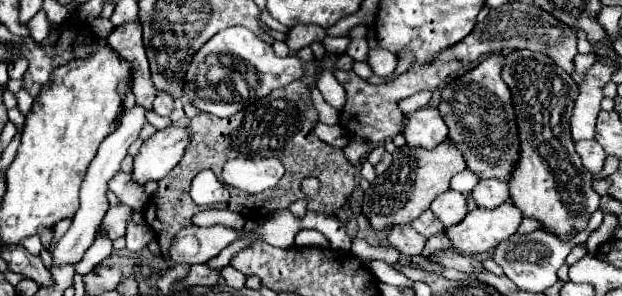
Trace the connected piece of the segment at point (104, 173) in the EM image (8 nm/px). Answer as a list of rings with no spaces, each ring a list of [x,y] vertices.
[[[140,105],[132,107],[132,109],[126,109],[122,113],[122,119],[120,119],[120,125],[118,129],[106,137],[98,149],[98,155],[94,157],[94,161],[90,163],[88,167],[88,173],[82,181],[82,189],[80,189],[80,209],[76,211],[76,215],[72,217],[72,225],[70,229],[66,231],[66,235],[56,243],[56,247],[52,249],[52,267],[62,267],[62,265],[74,265],[78,261],[82,261],[84,253],[88,251],[88,247],[94,243],[94,237],[96,237],[96,231],[108,211],[108,181],[120,171],[120,163],[124,161],[126,157],[126,149],[138,139],[138,133],[142,129],[142,125],[146,123],[146,117],[144,117],[146,109],[142,109]]]

